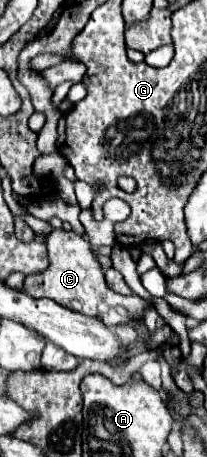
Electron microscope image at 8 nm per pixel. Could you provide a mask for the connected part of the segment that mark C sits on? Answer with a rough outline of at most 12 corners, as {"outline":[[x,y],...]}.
{"outline":[[52,230],[26,294],[128,324],[150,302],[106,286],[84,236]]}

